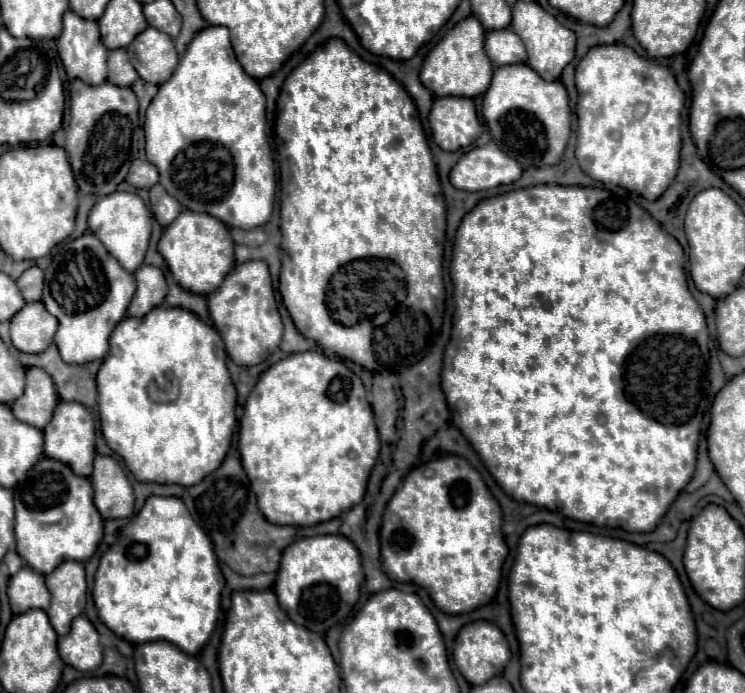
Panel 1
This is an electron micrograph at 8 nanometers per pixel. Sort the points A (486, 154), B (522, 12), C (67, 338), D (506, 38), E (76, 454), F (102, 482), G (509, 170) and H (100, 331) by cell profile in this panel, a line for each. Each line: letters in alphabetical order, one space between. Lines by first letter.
A G
B
C H
D
E
F

